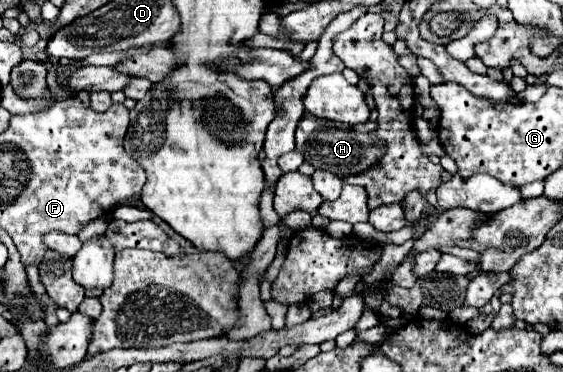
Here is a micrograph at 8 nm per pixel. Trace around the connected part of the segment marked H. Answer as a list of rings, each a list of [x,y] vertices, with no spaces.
[[[305,113],[297,125],[295,149],[303,153],[305,161],[309,161],[315,169],[331,169],[331,173],[341,179],[351,173],[363,173],[363,169],[375,165],[375,161],[379,161],[379,153],[383,153],[383,149],[375,145],[375,137],[371,137],[371,133],[357,133],[353,125],[311,117],[311,113]]]

